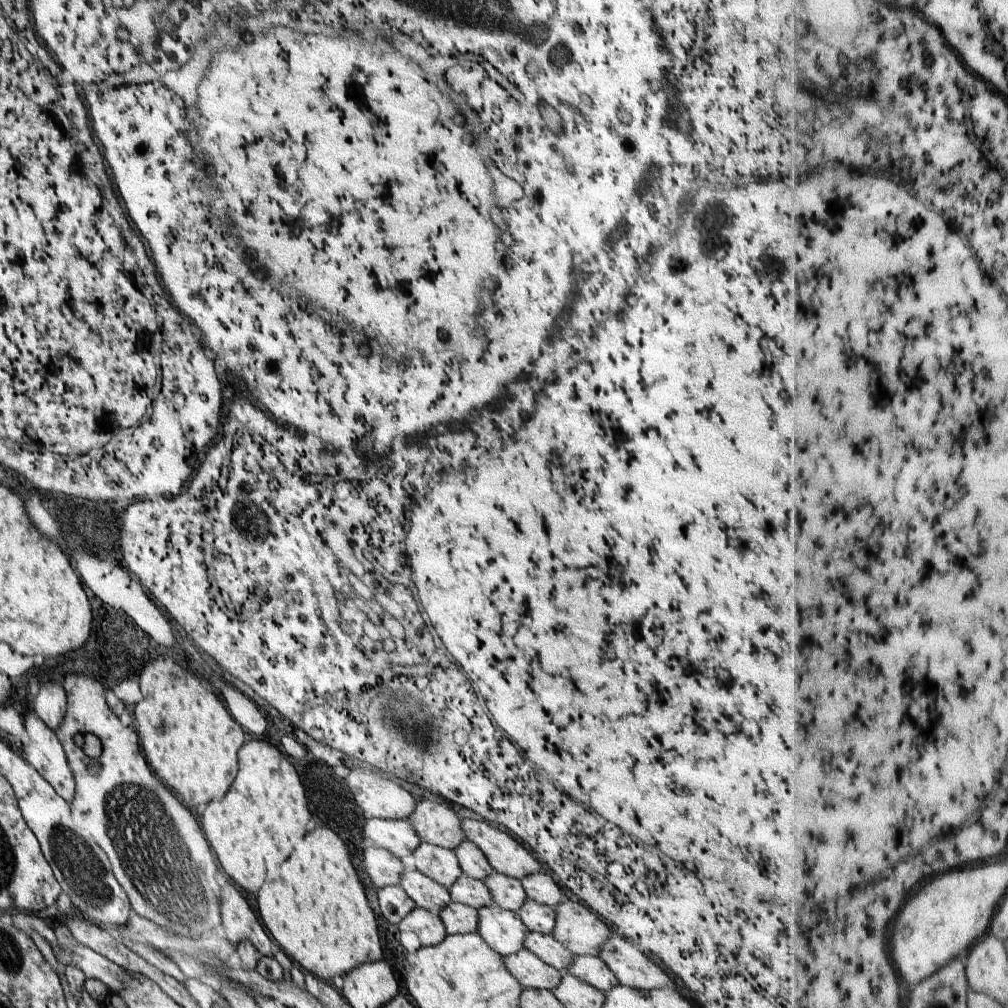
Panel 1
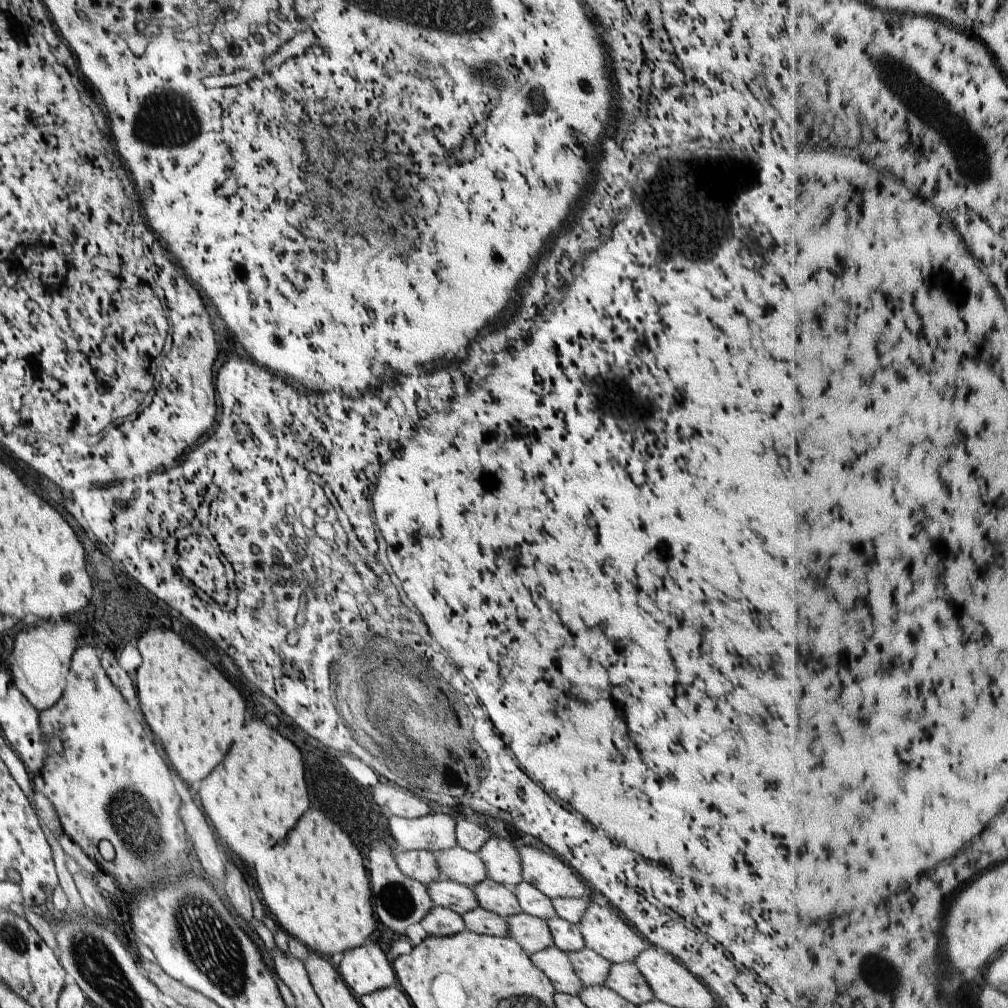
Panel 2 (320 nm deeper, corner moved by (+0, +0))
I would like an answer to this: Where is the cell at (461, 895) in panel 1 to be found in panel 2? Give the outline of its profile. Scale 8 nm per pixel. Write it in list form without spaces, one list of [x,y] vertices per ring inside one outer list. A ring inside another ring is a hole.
[[[485,879],[472,888],[476,894],[478,907],[494,912],[503,918],[523,912],[518,904],[518,898],[511,888],[498,884],[490,879]]]

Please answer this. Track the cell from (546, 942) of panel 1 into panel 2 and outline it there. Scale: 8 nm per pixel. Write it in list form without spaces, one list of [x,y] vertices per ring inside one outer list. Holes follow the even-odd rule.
[[[582,948],[576,952],[564,952],[568,954],[576,976],[587,986],[603,986],[613,965],[607,958],[602,958],[590,948]]]

